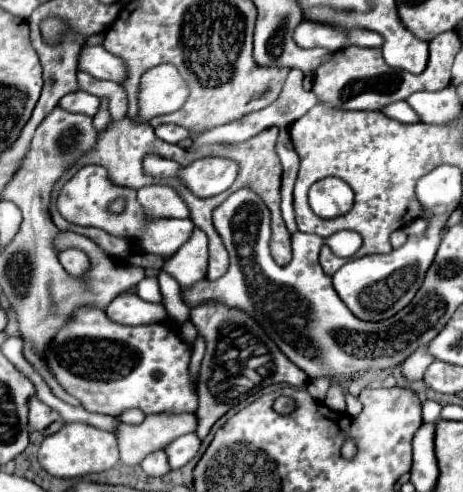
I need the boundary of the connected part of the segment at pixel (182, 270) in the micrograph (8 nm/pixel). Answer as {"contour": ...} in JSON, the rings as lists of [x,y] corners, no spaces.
{"contour":[[[195,227],[191,238],[167,261],[163,270],[173,276],[181,289],[205,278],[208,265],[208,239]]]}

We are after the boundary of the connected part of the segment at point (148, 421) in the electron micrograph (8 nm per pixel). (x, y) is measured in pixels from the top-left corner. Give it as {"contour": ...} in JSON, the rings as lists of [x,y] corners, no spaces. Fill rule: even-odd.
{"contour":[[[151,414],[145,416],[145,420],[140,425],[127,425],[118,420],[117,442],[121,464],[125,466],[139,466],[151,450],[165,450],[175,438],[195,432],[195,414]]]}

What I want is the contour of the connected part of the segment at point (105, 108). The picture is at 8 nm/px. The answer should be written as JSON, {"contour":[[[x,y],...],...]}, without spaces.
{"contour":[[[101,98],[101,106],[99,106],[97,114],[93,116],[93,126],[95,126],[97,130],[105,130],[109,122],[111,122],[111,114],[109,114],[109,100],[107,100],[107,98]]]}

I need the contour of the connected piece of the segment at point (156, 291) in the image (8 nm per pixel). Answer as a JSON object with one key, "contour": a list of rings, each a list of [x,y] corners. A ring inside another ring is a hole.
{"contour":[[[145,278],[145,280],[141,280],[137,284],[137,294],[143,300],[155,302],[155,304],[163,304],[163,294],[161,294],[161,288],[159,288],[157,278]]]}

